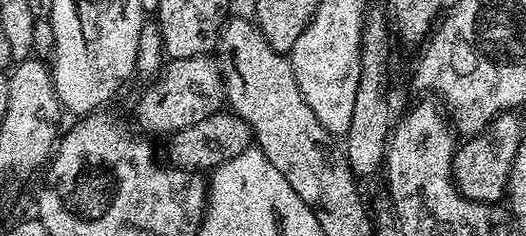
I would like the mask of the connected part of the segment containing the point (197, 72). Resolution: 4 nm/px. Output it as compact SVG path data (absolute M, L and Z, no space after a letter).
M211 55L170 58L161 73L151 82L154 83L139 96L134 106L134 118L139 126L137 129L146 136L169 136L192 124L200 124L208 116L219 113L225 101L222 74Z

